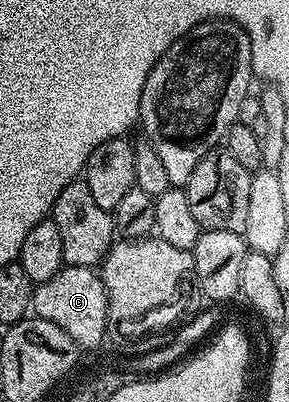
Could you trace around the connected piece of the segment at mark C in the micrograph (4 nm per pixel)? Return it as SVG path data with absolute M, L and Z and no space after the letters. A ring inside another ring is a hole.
M68 267L48 281L33 288L32 311L35 316L47 319L64 329L72 341L83 349L94 349L107 338L108 293L102 284L101 274L92 267Z

